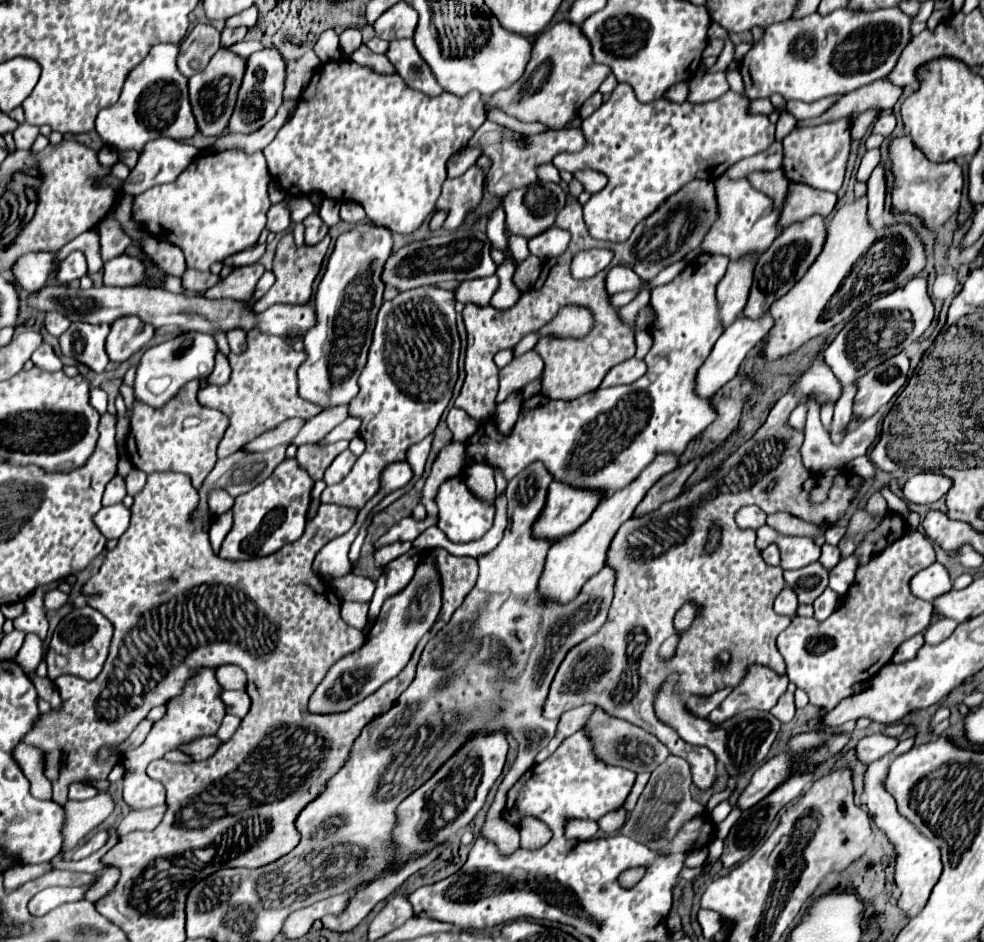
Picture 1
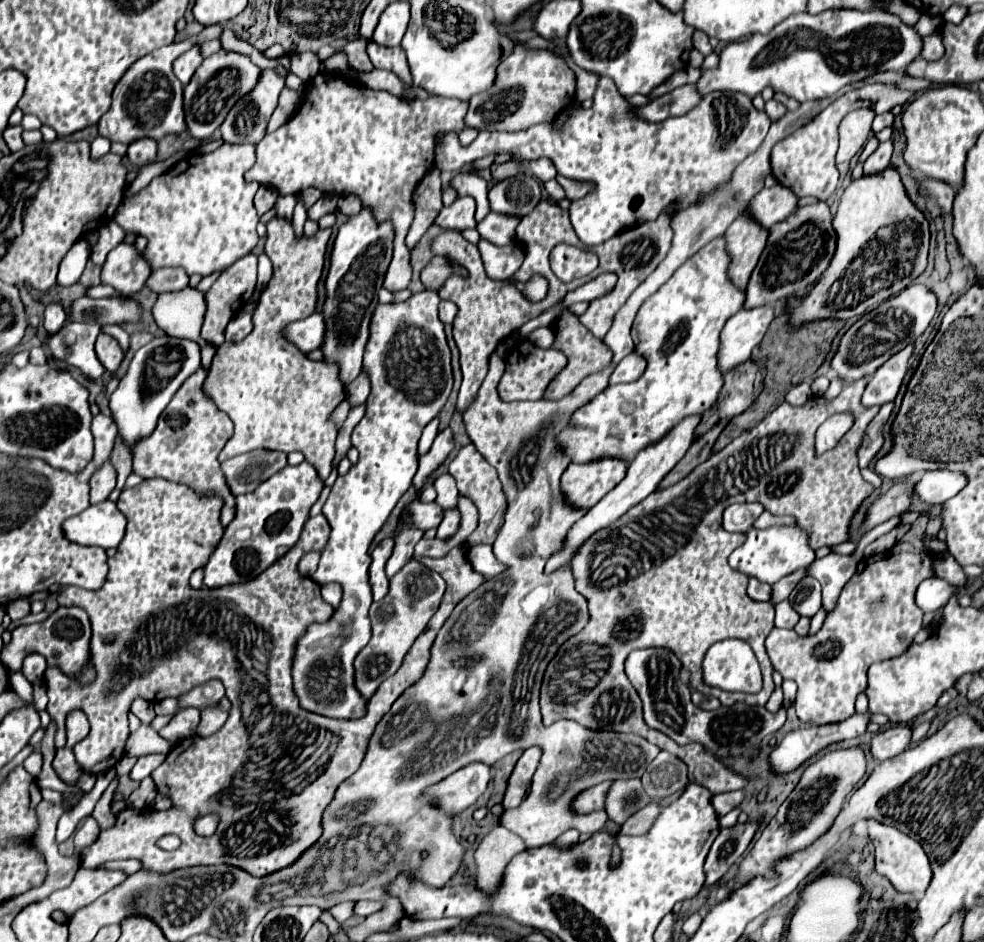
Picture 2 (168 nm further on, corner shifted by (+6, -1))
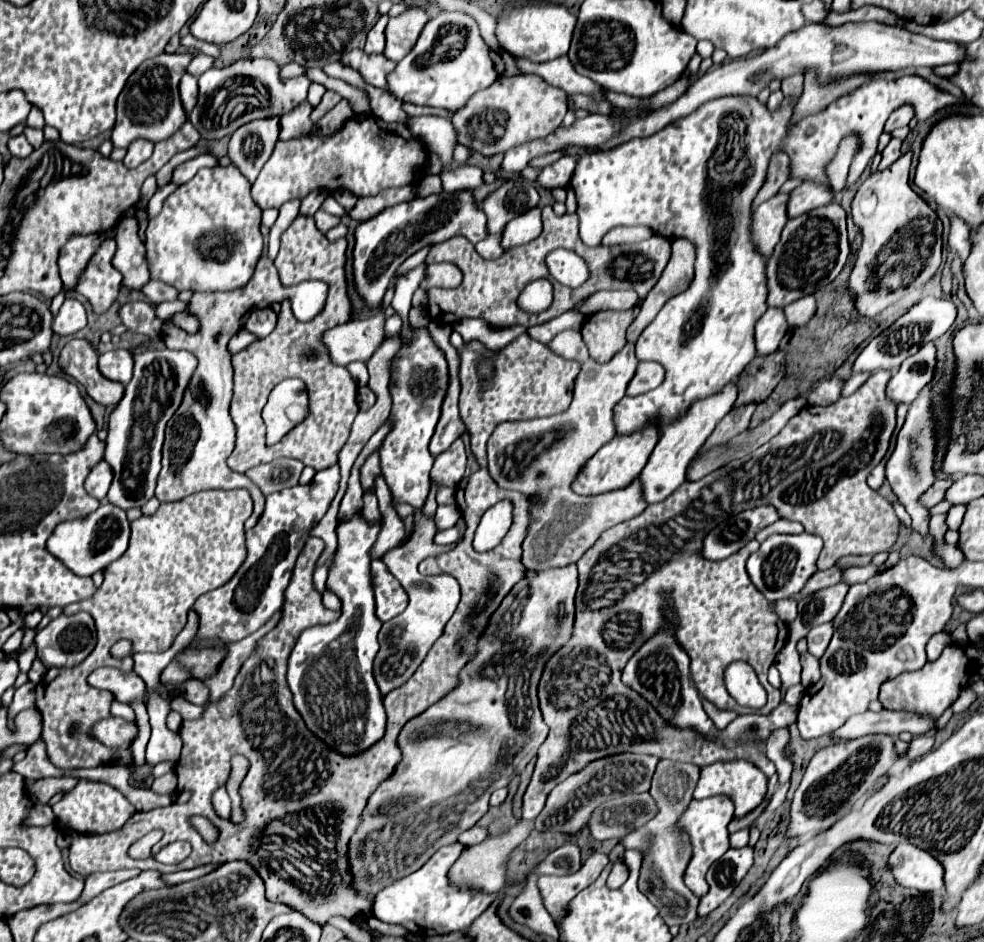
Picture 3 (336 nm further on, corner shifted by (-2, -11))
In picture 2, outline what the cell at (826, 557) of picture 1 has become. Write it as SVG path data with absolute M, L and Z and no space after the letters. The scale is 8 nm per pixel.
M829 553L821 559L815 559L807 567L807 573L823 585L823 605L827 611L835 607L835 601L843 585L851 579L855 569L857 569L855 557L845 557L839 553Z

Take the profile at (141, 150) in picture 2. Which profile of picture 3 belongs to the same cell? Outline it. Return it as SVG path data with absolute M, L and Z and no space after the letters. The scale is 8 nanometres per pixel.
M135 139L129 147L127 147L127 155L123 157L123 163L125 167L133 169L133 167L139 167L143 161L147 161L153 153L153 143L147 141L147 139Z

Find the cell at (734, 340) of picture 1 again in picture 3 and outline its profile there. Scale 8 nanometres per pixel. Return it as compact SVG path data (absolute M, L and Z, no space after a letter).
M769 307L765 315L755 325L755 345L759 355L769 355L779 347L779 341L783 339L785 331L789 329L783 309L781 307Z

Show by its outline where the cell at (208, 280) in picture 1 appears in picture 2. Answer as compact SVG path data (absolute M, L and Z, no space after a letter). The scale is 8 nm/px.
M163 267L155 269L151 277L147 279L147 287L153 289L155 293L165 293L165 291L181 291L189 287L189 275L179 269L179 267Z

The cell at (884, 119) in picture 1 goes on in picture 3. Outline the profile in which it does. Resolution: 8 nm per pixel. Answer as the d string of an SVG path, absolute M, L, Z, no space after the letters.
M901 105L901 107L897 107L893 113L891 113L891 117L887 119L887 125L885 125L885 131L893 131L893 129L897 129L897 127L905 127L905 125L909 125L909 121L915 117L915 111L913 111L913 105Z

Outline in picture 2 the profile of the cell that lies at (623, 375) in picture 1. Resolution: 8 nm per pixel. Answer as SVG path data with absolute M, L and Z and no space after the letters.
M631 353L627 355L617 367L615 371L611 373L611 379L609 379L609 385L615 385L615 383L631 383L635 379L639 379L645 371L645 359L637 353Z

